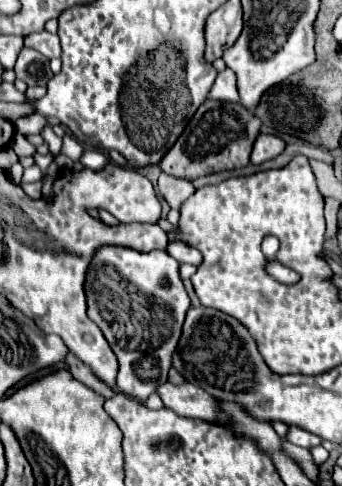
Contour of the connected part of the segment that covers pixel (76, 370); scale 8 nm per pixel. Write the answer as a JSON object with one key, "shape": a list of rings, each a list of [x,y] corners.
{"shape":[[[70,351],[66,353],[66,365],[68,365],[68,371],[78,379],[78,381],[82,381],[84,385],[88,385],[90,389],[96,389],[96,393],[100,393],[100,395],[104,395],[106,399],[108,397],[112,397],[112,395],[116,395],[116,393],[112,393],[106,385],[102,385],[102,381],[98,381],[94,375],[92,375],[92,371],[80,361],[80,359],[76,359]]]}

